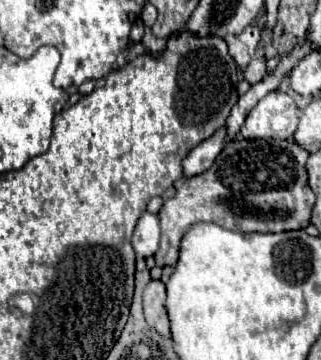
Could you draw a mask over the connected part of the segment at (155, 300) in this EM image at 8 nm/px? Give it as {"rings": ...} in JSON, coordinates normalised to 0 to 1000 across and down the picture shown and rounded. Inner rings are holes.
{"rings":[[[470,778],[445,811],[445,872],[458,900],[508,933],[526,928],[526,883],[514,861],[514,789],[502,778]]]}

